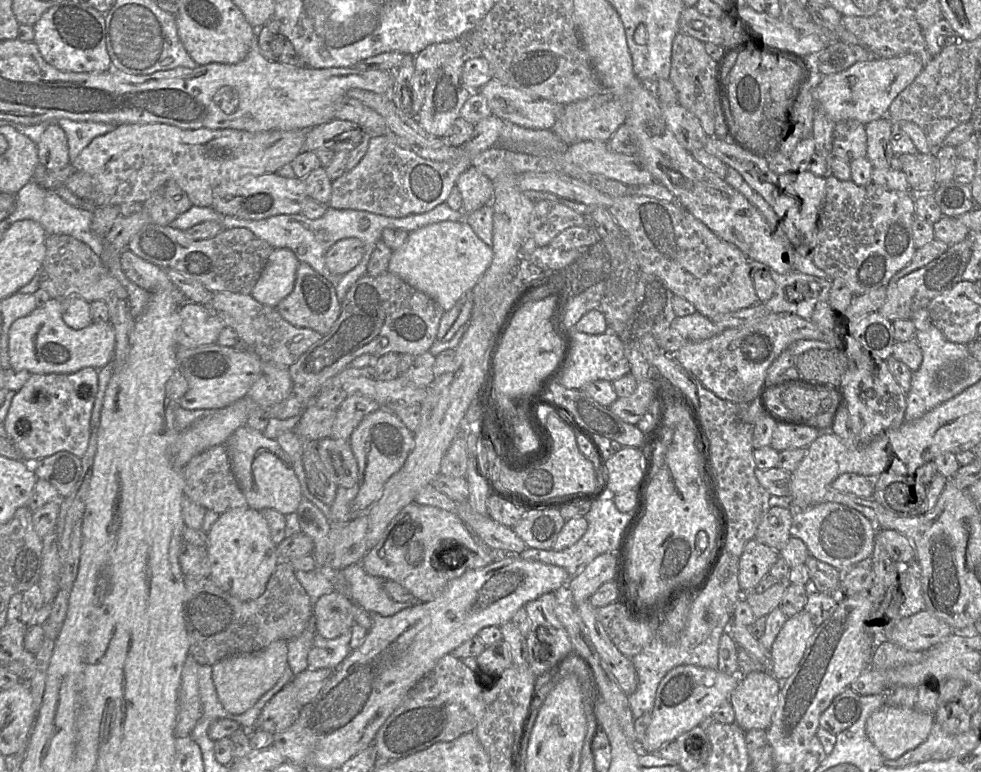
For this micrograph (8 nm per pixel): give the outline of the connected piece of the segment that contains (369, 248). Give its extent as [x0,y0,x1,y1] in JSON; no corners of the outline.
[170,202,464,302]

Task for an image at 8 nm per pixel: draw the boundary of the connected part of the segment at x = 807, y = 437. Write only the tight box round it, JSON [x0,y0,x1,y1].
[770,420,833,452]

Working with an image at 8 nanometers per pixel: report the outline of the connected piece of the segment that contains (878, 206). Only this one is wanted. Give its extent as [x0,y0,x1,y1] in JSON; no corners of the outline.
[813,175,935,295]

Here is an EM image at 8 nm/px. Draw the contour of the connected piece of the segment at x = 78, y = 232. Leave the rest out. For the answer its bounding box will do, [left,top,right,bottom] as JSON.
[8,165,105,256]

